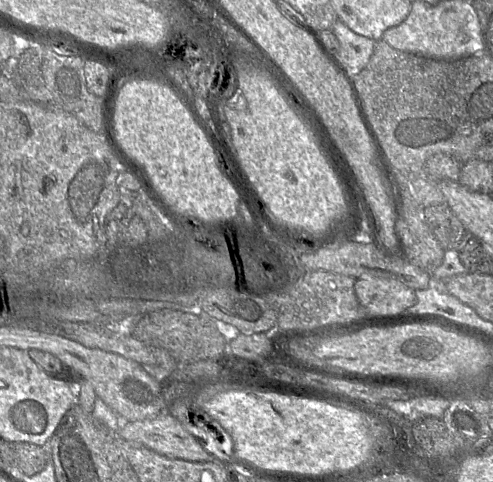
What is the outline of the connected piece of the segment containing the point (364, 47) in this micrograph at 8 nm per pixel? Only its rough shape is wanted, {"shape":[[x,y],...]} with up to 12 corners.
{"shape":[[339,18],[331,30],[335,55],[349,72],[368,64],[376,41],[356,34]]}

